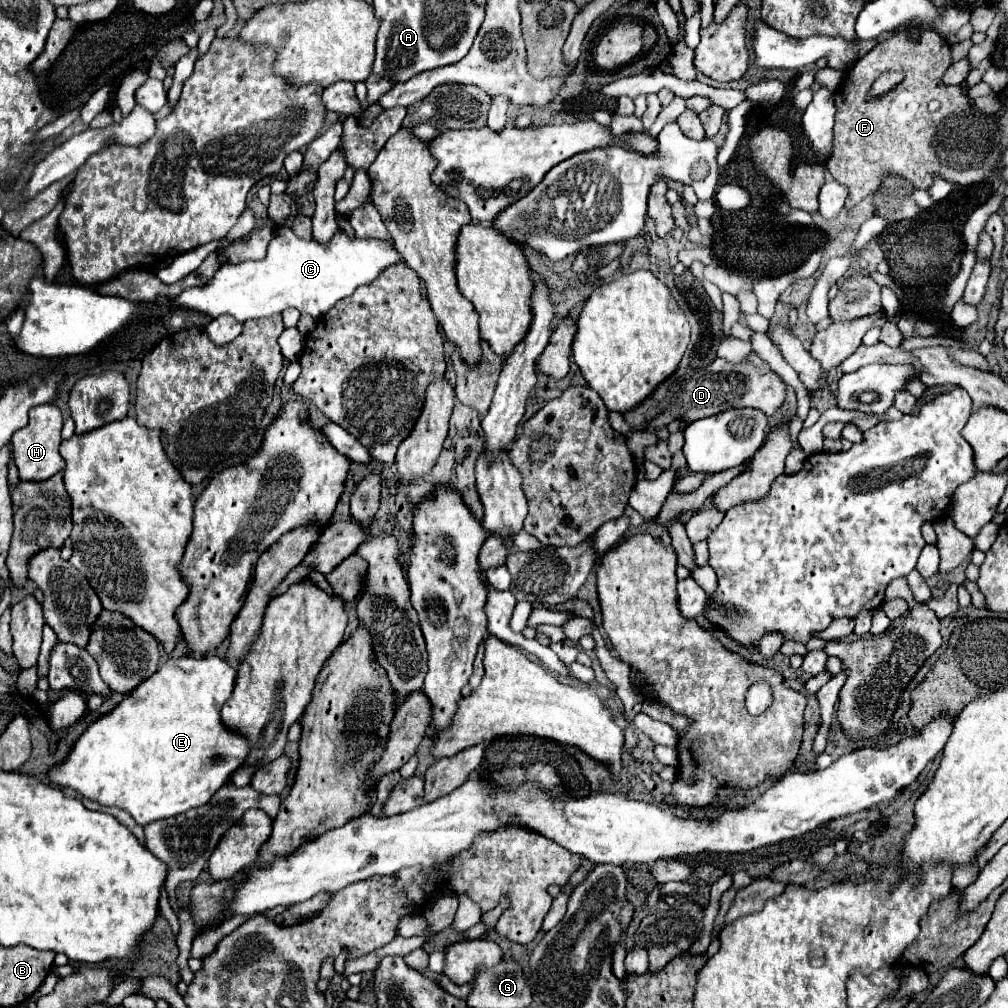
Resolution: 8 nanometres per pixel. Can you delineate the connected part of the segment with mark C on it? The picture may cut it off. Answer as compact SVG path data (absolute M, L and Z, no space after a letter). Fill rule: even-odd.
M281 226L275 232L263 260L225 264L207 284L187 288L179 296L169 298L167 308L193 310L209 316L211 320L227 314L239 324L281 314L285 308L297 308L301 314L309 314L319 320L335 306L335 302L353 294L357 286L369 284L369 280L377 278L381 270L397 262L401 262L397 250L381 240L359 240L349 238L345 232L337 232L331 242L319 244L317 240L307 242L297 238L291 228Z

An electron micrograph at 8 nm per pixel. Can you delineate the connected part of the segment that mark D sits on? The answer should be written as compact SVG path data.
M753 356L753 364L727 364L725 360L717 358L703 370L677 368L639 406L623 412L623 418L637 430L657 432L659 428L669 426L675 420L689 424L699 418L707 418L731 408L757 408L771 418L779 410L783 400L785 400L783 380L775 372L771 372L769 366L759 356Z

